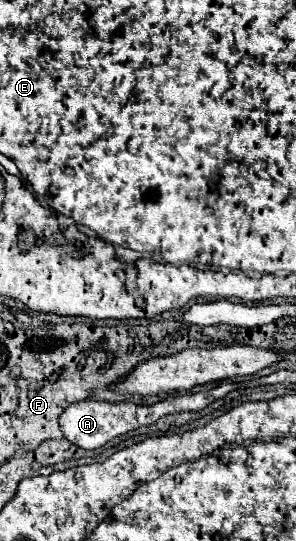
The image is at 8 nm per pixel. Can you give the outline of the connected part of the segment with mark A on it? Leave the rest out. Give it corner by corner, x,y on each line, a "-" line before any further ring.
166,398
160,400
156,404
144,406
144,404
136,404
136,402
100,402
100,400
82,400
82,402
74,402
70,404
62,414
60,414
60,430
64,434
64,438
68,438
72,444
84,448
84,450
96,450
100,446
104,446
108,440
122,436
130,430
136,430
140,426
152,424
158,418
174,412
174,398

